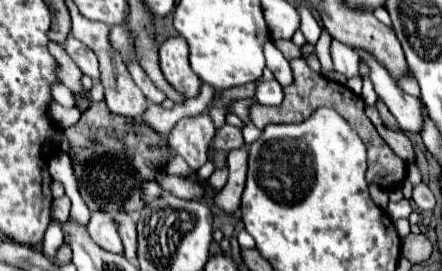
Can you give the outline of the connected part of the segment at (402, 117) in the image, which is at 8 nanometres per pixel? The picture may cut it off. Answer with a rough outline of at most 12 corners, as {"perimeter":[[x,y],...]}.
{"perimeter":[[355,49],[369,67],[377,97],[405,133],[419,133],[423,107],[403,93],[399,81],[365,49]]}

